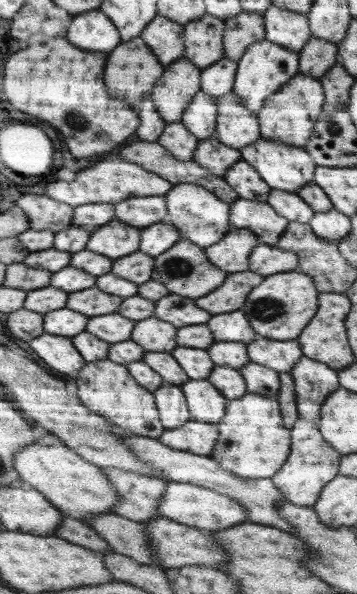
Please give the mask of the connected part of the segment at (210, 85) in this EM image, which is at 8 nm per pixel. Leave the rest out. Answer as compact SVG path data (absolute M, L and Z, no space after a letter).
M223 57L213 66L201 70L201 93L213 96L216 103L226 95L233 93L238 71L237 61Z

